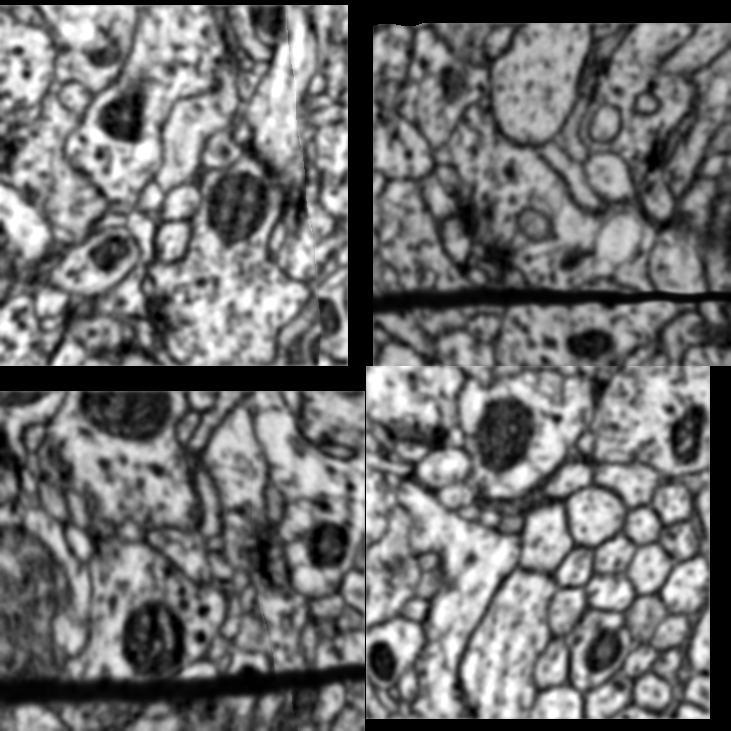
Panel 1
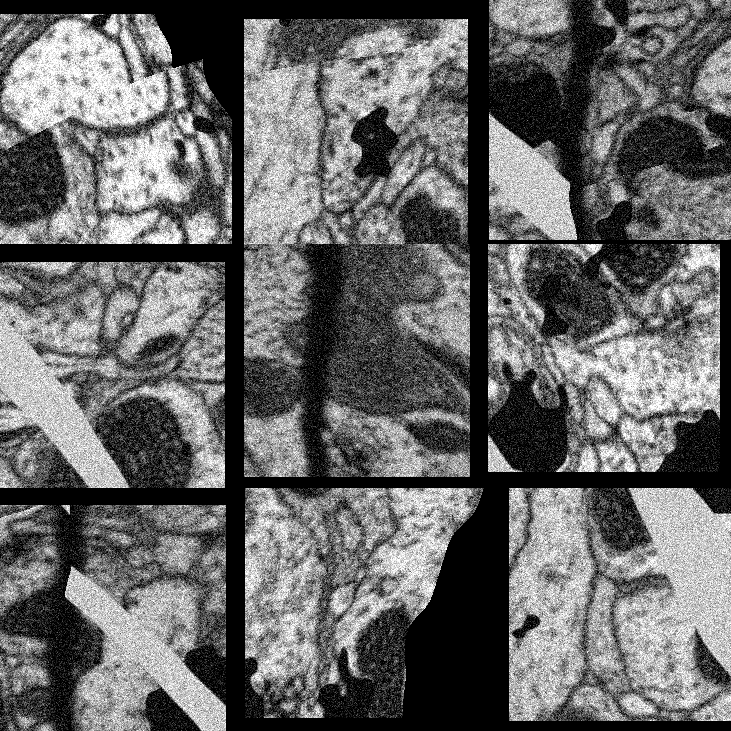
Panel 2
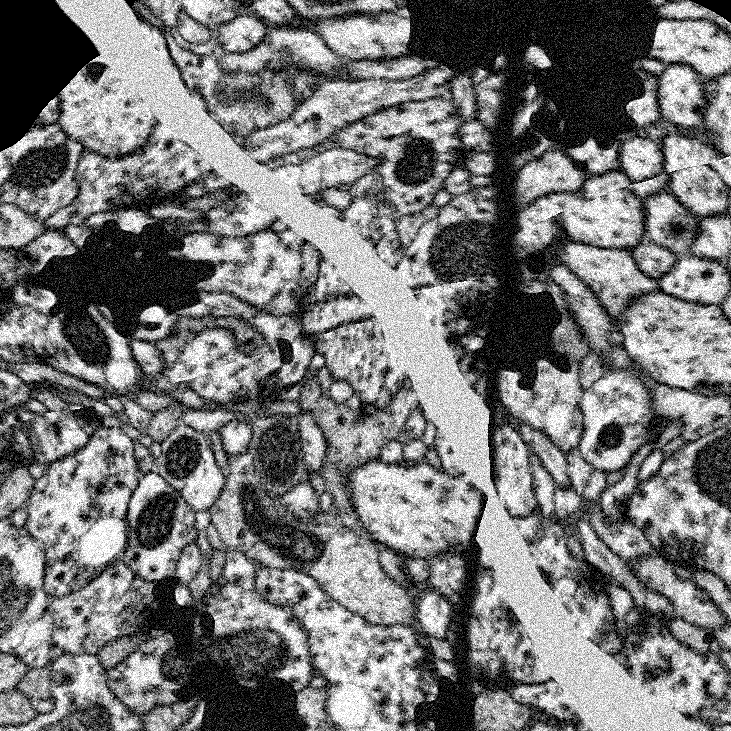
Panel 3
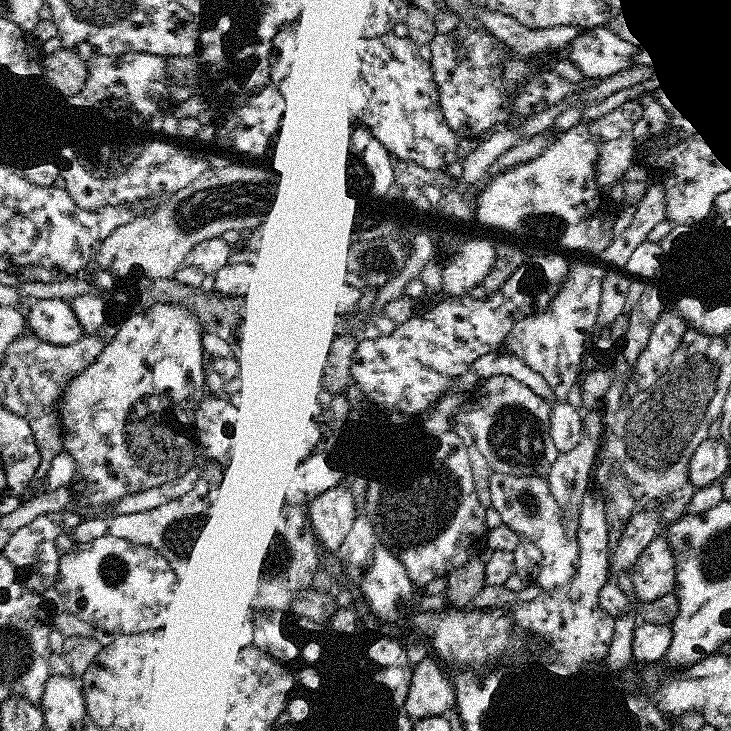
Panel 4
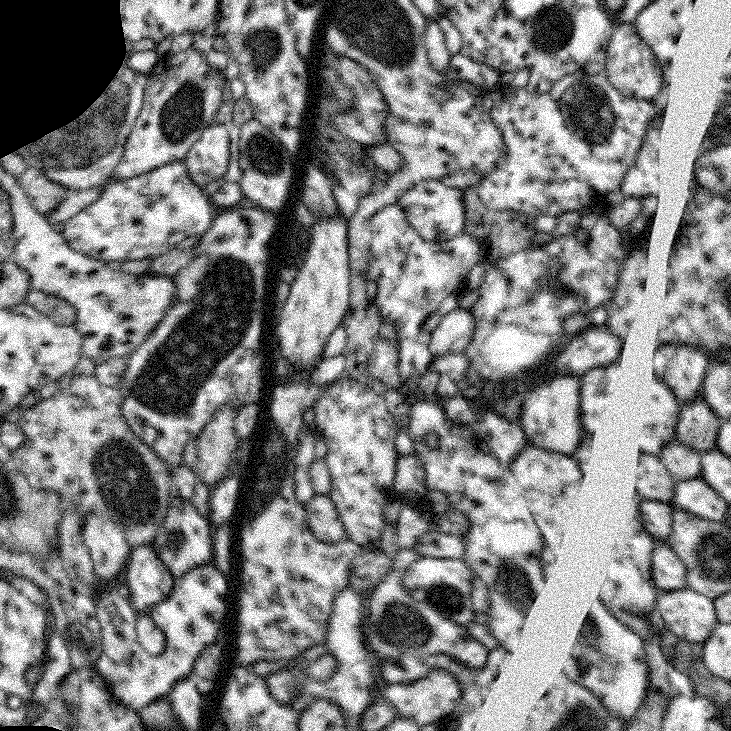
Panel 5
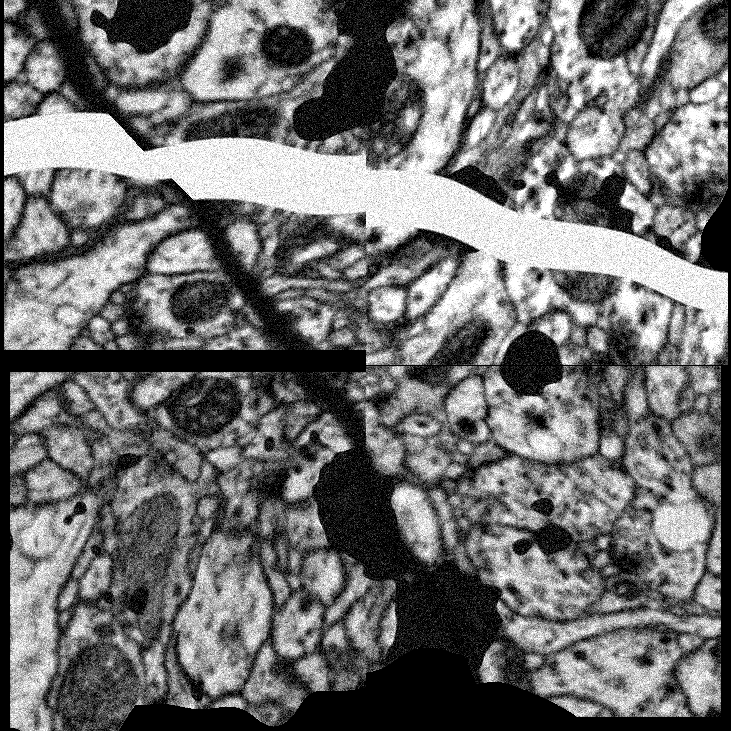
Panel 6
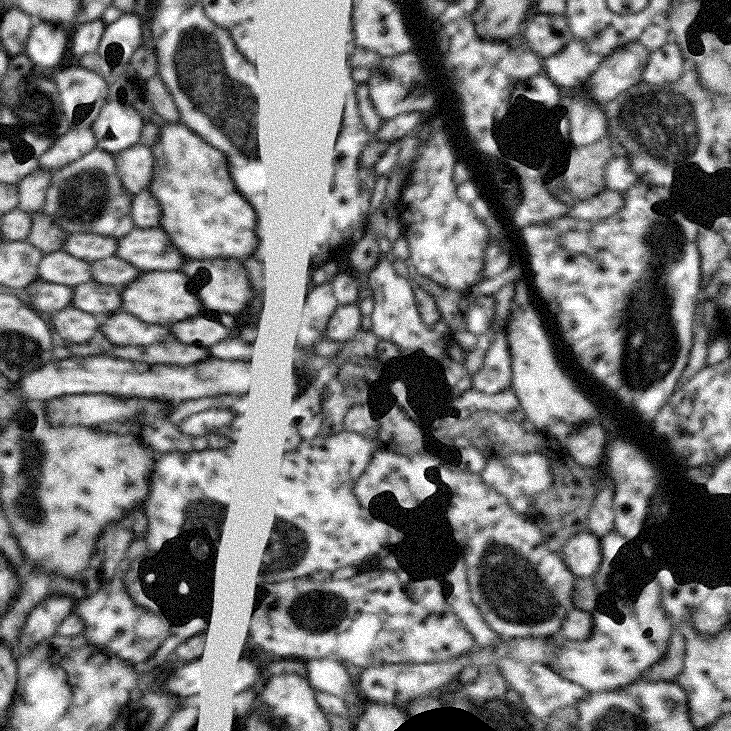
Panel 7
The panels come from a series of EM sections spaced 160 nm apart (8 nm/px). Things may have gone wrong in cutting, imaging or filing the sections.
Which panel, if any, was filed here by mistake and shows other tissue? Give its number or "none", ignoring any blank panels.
2

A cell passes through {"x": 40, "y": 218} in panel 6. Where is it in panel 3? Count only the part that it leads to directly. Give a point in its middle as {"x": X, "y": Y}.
{"x": 552, "y": 173}

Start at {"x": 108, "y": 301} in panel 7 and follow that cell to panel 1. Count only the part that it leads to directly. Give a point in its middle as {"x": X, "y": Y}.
{"x": 639, "y": 522}

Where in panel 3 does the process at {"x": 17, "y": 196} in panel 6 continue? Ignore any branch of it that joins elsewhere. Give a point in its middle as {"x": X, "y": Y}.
{"x": 593, "y": 153}

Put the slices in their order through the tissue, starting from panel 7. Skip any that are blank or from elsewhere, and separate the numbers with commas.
7, 5, 1, 3, 4, 6

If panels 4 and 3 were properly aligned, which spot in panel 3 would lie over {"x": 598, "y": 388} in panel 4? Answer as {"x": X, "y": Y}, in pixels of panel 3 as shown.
{"x": 285, "y": 172}

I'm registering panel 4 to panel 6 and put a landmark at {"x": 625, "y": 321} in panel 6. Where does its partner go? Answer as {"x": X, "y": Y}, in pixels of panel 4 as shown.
{"x": 134, "y": 103}

